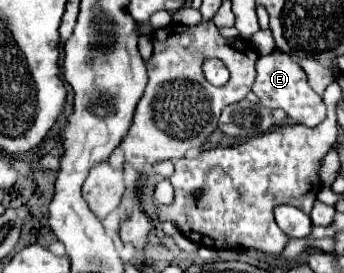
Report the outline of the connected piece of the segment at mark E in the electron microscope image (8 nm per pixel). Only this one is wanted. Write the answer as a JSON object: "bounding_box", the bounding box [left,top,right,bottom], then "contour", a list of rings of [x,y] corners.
{"bounding_box":[252,49,326,127],"contour":[[[276,49],[270,55],[258,57],[256,73],[258,75],[252,85],[252,91],[256,93],[256,97],[264,107],[280,107],[288,113],[288,117],[306,127],[316,127],[320,121],[326,119],[326,105],[322,97],[312,91],[312,87],[306,81],[306,73],[290,55]]]}

